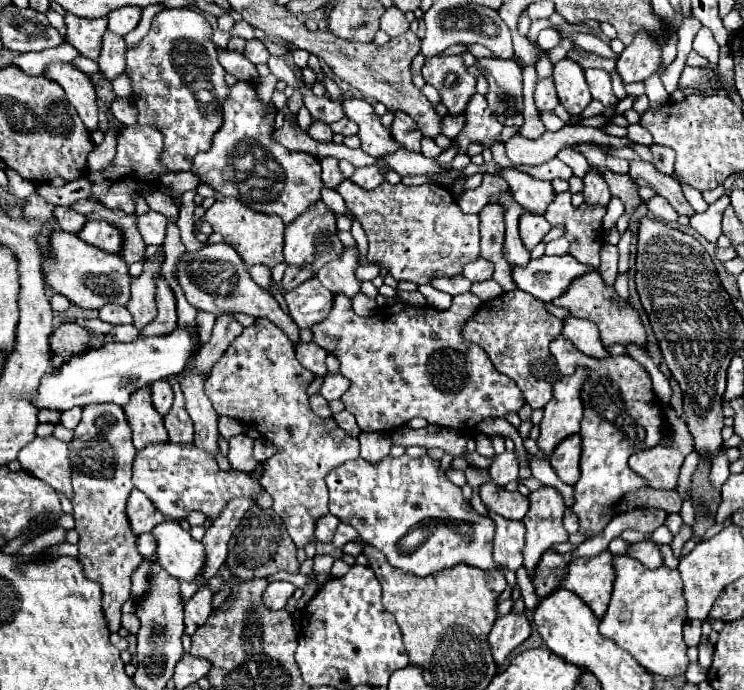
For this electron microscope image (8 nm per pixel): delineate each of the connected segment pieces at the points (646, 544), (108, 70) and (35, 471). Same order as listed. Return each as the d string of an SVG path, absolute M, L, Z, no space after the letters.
M650 539L640 541L640 543L630 543L626 555L640 561L646 569L658 569L660 565L664 565L664 557L662 557L660 549Z
M112 31L104 33L104 45L102 45L98 63L100 63L100 71L106 79L112 81L124 73L126 51L128 51L128 47L126 47L122 35L112 35Z
M52 435L44 439L36 437L20 451L18 461L26 473L46 481L66 497L72 497L72 467L68 459L68 443Z

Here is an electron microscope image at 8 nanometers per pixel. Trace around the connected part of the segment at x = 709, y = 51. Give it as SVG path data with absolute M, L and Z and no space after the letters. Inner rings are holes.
M702 27L702 29L696 33L696 37L694 37L694 51L696 51L698 55L706 57L712 65L718 63L718 43L716 43L714 35L712 35L706 27Z

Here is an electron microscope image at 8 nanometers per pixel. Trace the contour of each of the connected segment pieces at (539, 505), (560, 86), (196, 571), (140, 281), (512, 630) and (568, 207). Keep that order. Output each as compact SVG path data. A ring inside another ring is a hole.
M546 485L530 493L530 509L522 519L526 527L526 545L522 549L522 555L530 577L544 551L556 543L568 541L568 533L562 527L564 511L566 505L562 501L562 495L554 487Z
M562 59L554 65L552 77L564 109L570 115L580 115L592 101L588 83L584 79L584 69L572 59Z
M166 521L152 529L158 541L156 561L176 579L202 583L202 569L206 561L206 549L196 541L190 531L184 531L176 521Z
M158 253L154 257L150 257L144 263L144 273L136 279L132 279L132 297L126 305L126 309L132 315L132 325L136 325L136 329L144 329L154 317L156 317L156 299L154 299L154 277L160 271L160 265L164 261L164 253Z
M510 611L508 615L502 615L496 619L488 643L492 647L494 661L502 665L502 661L520 645L524 643L532 633L532 625L526 617L526 613L514 613Z
M558 193L552 205L546 211L546 221L550 225L566 225L564 237L570 241L570 255L590 267L600 265L600 249L604 245L602 233L602 217L606 213L604 207L588 207L580 205L580 209L570 203L572 193Z

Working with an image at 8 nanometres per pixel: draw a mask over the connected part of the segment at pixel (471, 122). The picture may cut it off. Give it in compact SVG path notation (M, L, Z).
M474 95L472 101L468 103L466 111L464 111L466 119L468 119L468 125L462 129L462 133L456 137L458 141L458 149L460 153L466 153L468 145L472 141L480 141L486 147L492 147L496 137L500 135L502 127L500 123L496 121L496 117L492 115L492 111L488 111L488 105L486 105L486 97L484 95Z

